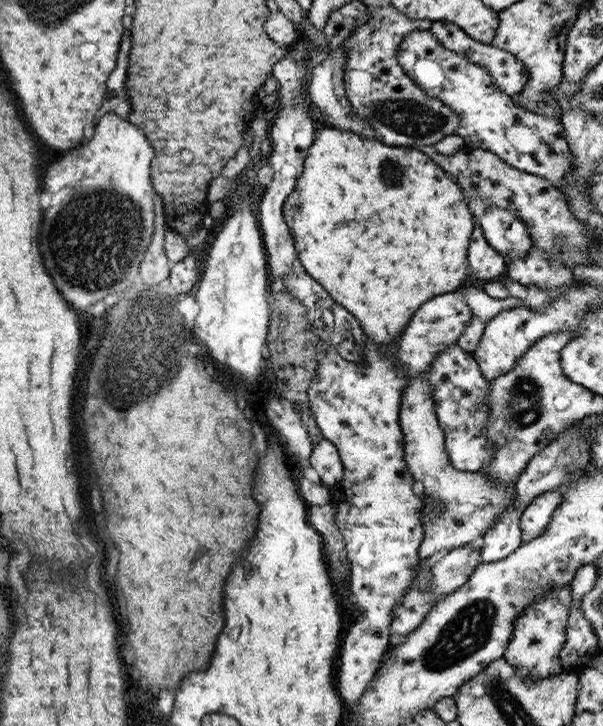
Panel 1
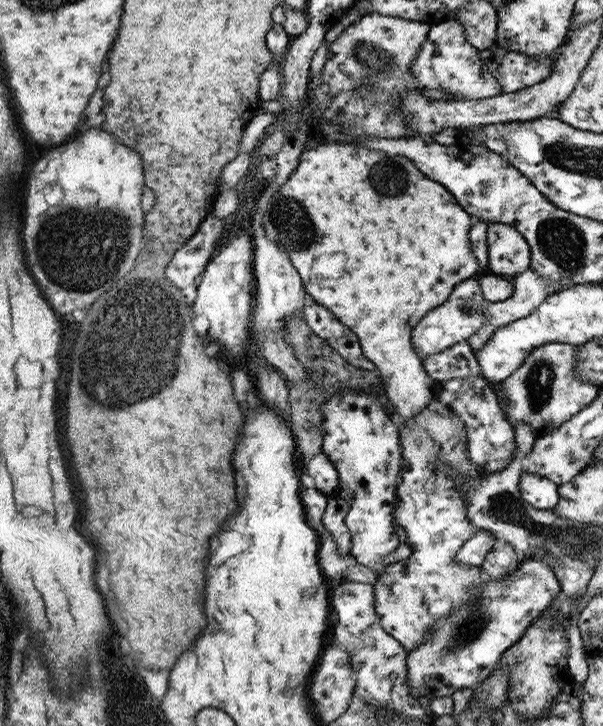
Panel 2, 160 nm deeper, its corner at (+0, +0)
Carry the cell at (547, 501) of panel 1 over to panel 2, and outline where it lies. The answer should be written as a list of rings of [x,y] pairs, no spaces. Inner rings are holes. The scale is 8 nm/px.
[[[521,474],[520,491],[521,497],[538,510],[552,510],[559,501],[558,485],[535,474]]]

